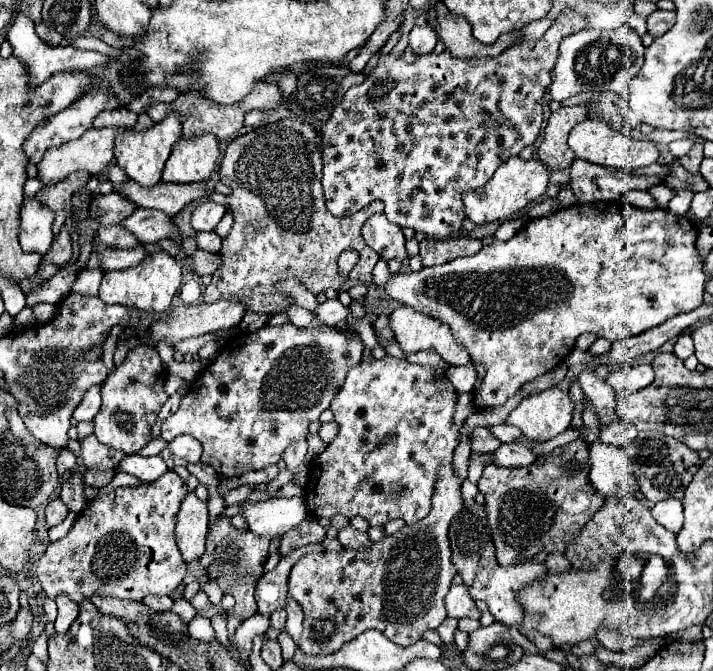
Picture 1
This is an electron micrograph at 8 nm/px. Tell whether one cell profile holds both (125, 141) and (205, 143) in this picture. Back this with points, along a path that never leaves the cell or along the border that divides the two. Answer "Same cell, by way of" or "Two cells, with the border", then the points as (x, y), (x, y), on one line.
Two cells, with the border (161, 181), (164, 166), (170, 157), (173, 145), (183, 135)

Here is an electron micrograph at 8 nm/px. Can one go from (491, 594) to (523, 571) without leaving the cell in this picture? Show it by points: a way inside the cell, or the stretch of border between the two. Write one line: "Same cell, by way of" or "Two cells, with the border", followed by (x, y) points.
Same cell, by way of (505, 578)

